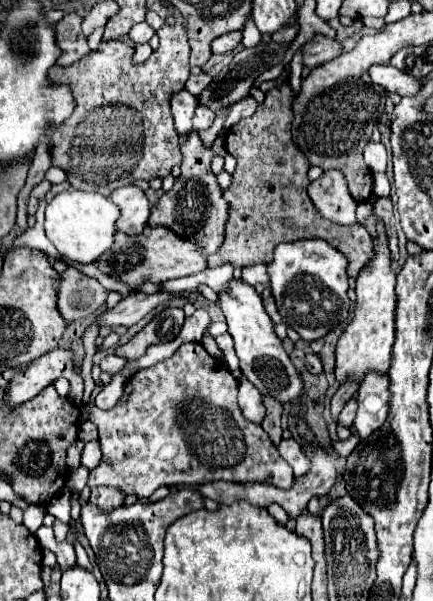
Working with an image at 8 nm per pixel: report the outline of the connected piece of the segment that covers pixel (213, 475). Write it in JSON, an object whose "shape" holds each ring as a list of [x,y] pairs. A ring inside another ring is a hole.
{"shape":[[[199,342],[183,344],[171,358],[133,374],[125,384],[123,396],[111,410],[99,410],[91,400],[83,406],[89,412],[89,420],[99,428],[103,450],[101,464],[89,474],[89,486],[117,486],[125,494],[149,498],[161,486],[201,486],[217,480],[259,482],[279,488],[291,488],[293,484],[291,466],[277,456],[267,432],[243,418],[237,406],[237,380],[227,364],[213,358]]]}

